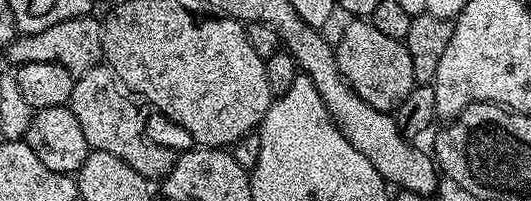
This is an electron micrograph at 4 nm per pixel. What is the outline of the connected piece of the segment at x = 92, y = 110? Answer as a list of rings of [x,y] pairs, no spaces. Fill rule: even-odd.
[[[101,61],[94,69],[75,76],[70,106],[74,117],[78,117],[78,125],[82,125],[82,133],[86,136],[91,150],[114,153],[114,157],[122,157],[122,161],[126,161],[126,165],[130,165],[130,169],[134,169],[134,173],[138,173],[143,179],[163,180],[170,173],[177,152],[171,151],[164,143],[155,143],[144,136],[140,111],[132,104],[131,98],[133,96],[126,93],[112,68]]]

